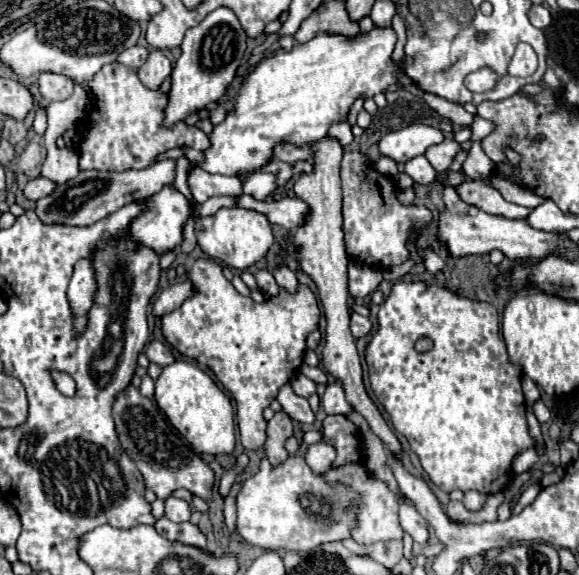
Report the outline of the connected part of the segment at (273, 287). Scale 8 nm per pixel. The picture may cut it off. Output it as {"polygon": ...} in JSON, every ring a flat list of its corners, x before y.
{"polygon":[[262,269,254,274,259,290,266,299,274,297,279,293,279,285,276,283,272,273,267,269]]}

